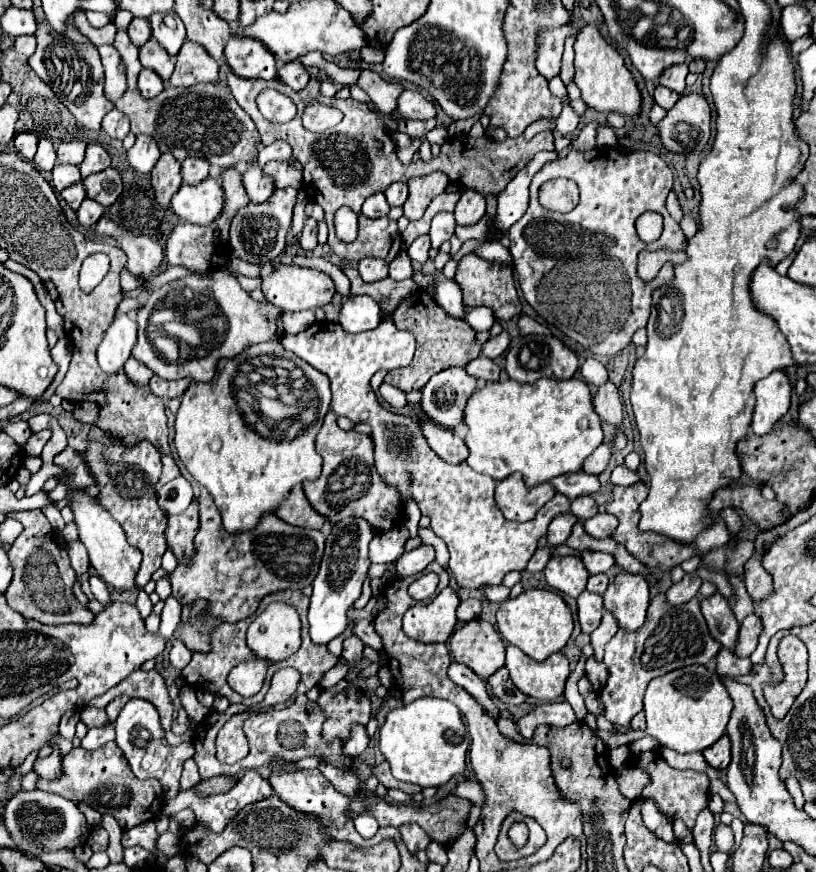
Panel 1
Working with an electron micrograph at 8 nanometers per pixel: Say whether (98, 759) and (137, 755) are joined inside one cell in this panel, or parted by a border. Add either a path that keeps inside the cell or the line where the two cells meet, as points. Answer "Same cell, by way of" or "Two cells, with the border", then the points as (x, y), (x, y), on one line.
Two cells, with the border (115, 741), (126, 756), (129, 766), (137, 778), (141, 780), (157, 779), (161, 783), (165, 800)

